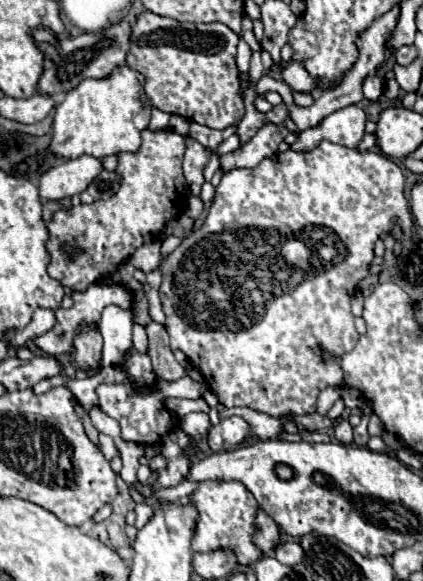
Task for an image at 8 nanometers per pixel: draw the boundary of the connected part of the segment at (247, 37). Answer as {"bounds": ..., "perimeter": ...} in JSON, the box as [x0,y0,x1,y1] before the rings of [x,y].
{"bounds":[243,18,261,50],"perimeter":[[[243,18],[243,40],[251,46],[251,50],[261,50],[261,44],[253,36],[253,26],[251,26],[249,18]]]}

